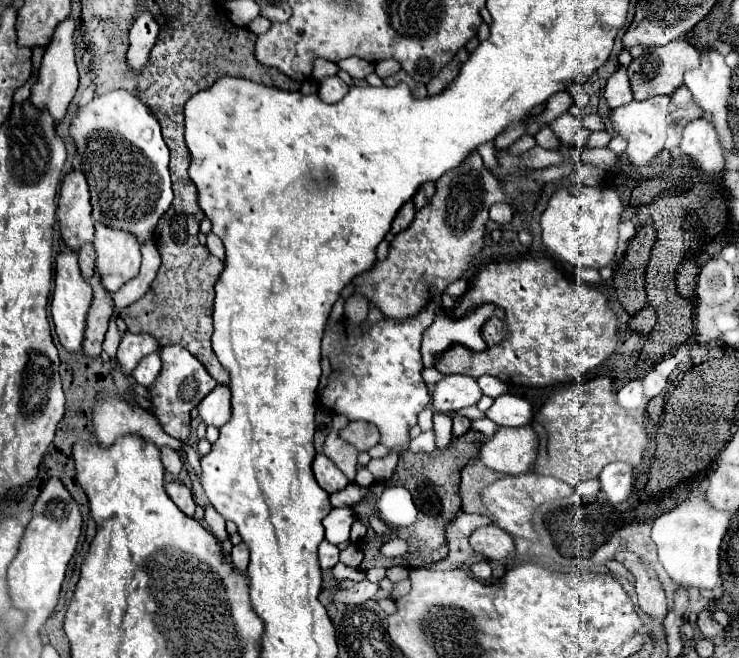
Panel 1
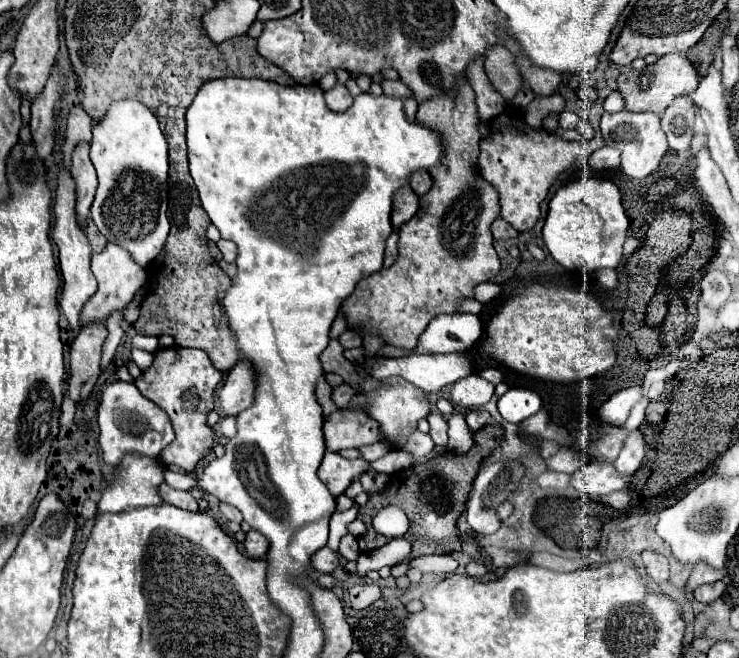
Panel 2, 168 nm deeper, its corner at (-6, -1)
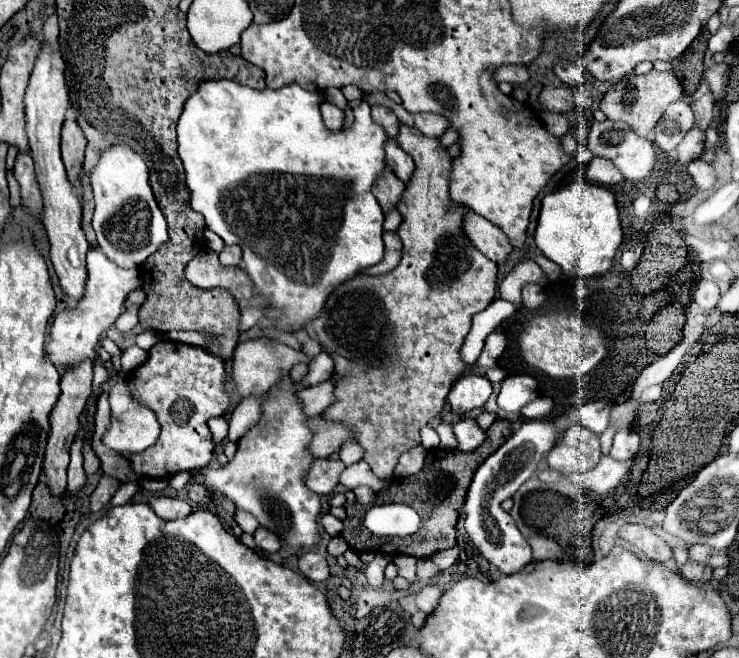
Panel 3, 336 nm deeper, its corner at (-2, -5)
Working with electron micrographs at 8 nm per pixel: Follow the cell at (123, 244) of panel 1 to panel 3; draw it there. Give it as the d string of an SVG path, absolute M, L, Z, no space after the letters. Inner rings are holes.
M101 250L87 252L87 286L85 296L71 312L59 312L53 320L49 344L47 344L47 358L51 364L75 366L85 358L97 358L95 344L99 336L109 330L119 314L123 312L123 302L129 292L143 288L143 280L137 270L119 268L115 262L105 258Z

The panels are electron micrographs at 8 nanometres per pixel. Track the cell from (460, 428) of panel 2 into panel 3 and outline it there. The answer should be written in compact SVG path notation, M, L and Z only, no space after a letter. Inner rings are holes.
M461 418L457 424L453 424L453 432L459 442L457 448L461 452L471 452L485 440L485 432L481 432L481 428L477 428L477 422L471 418Z

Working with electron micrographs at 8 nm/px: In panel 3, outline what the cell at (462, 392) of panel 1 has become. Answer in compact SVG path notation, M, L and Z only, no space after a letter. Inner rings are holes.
M465 374L451 386L447 400L451 404L451 410L457 416L461 416L473 408L485 406L489 396L491 396L491 382L485 376Z

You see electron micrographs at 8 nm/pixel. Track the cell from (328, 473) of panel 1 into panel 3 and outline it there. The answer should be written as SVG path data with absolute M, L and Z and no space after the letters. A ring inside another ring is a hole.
M317 458L305 478L305 484L309 490L317 494L329 496L339 486L339 476L345 470L345 464L341 460L321 460Z

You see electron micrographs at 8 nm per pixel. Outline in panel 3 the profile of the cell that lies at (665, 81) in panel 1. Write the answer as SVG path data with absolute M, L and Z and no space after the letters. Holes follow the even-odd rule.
M651 70L643 76L627 76L623 80L619 80L617 84L613 84L607 94L601 100L601 110L609 120L623 120L627 122L639 136L649 136L649 132L655 128L657 120L663 116L665 108L671 102L677 102L685 96L683 90L683 82L669 70L669 72L659 72L659 70Z

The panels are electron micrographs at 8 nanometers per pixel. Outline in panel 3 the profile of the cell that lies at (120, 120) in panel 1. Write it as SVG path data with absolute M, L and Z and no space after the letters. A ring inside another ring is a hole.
M113 144L109 150L103 150L87 180L95 196L93 230L97 234L99 248L117 266L137 268L169 240L165 216L149 186L149 168L141 154L131 146Z

